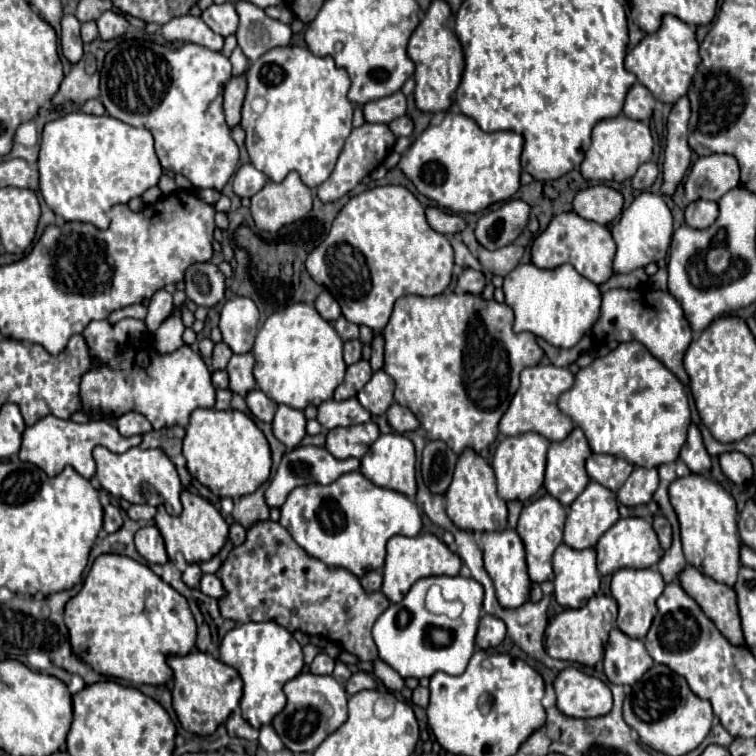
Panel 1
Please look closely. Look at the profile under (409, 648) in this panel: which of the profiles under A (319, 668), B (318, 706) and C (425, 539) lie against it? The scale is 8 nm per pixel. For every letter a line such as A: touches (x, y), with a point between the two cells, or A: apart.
A: apart
B: apart
C: touches (423, 578)

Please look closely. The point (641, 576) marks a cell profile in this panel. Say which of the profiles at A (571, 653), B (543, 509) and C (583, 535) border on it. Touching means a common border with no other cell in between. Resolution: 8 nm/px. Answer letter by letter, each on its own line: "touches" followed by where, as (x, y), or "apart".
A: touches (617, 607)
B: apart
C: apart

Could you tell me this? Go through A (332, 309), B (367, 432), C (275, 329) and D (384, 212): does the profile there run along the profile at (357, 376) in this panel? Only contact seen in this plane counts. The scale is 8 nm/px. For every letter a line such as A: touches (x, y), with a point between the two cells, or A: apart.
A: apart
B: apart
C: touches (340, 383)
D: touches (370, 366)

